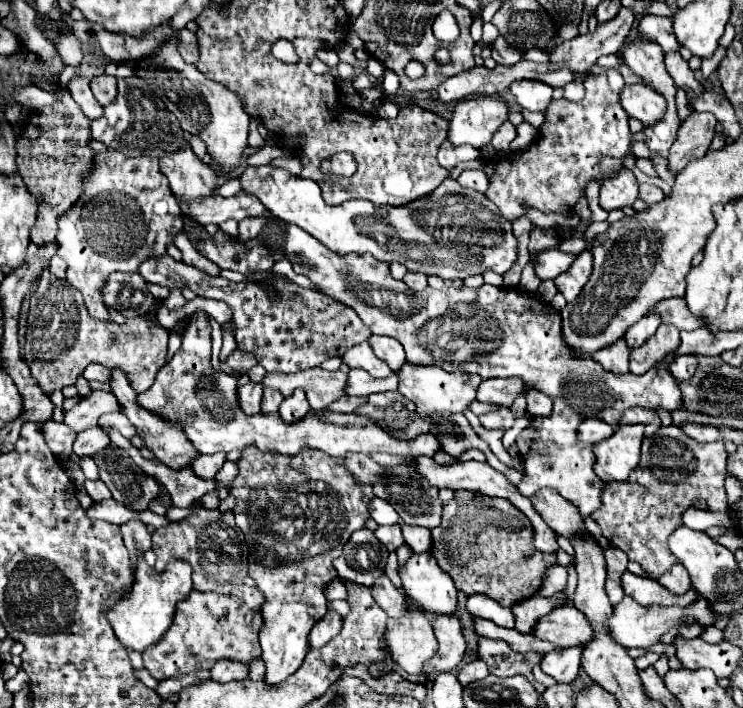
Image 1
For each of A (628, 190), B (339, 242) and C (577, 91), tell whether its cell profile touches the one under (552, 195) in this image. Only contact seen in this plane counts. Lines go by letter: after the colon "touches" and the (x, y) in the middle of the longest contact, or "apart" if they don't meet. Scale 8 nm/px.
A: touches (613, 175)
B: touches (497, 208)
C: touches (579, 100)

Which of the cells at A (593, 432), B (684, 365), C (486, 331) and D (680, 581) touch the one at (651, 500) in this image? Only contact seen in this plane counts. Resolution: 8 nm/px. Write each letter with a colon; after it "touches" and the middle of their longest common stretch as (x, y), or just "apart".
A: apart
B: apart
C: touches (599, 500)
D: touches (666, 569)

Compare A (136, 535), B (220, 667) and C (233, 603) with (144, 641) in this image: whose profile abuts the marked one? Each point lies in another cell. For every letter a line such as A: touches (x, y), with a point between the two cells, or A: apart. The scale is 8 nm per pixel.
A: touches (136, 569)
B: apart
C: touches (171, 624)

